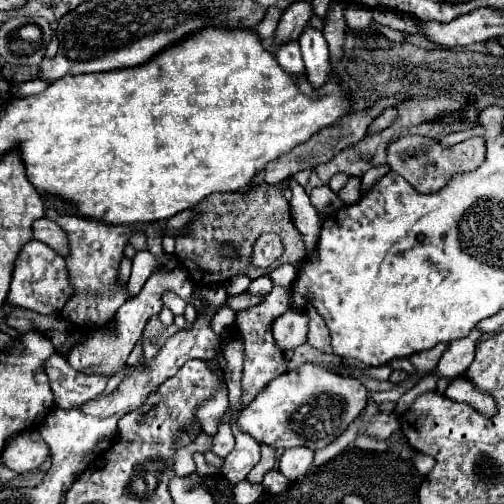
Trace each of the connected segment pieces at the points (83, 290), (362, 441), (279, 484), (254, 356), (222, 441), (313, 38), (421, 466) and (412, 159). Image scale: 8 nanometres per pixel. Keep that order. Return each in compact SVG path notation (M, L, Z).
M46 208L44 214L48 220L54 220L68 238L68 282L72 286L72 296L68 298L66 306L62 308L62 316L72 320L74 324L104 324L108 318L116 314L116 310L128 300L128 284L122 286L118 278L120 258L124 254L124 246L132 234L128 226L108 226L104 222L96 222L94 218L84 218L76 214L62 214L56 208Z
M360 434L354 444L356 444L358 448L362 448L362 450L374 450L374 452L384 452L384 450L388 448L386 440L380 440L380 438L374 438L374 436L368 438L368 436L364 436L364 434Z
M270 470L270 472L264 476L264 488L266 488L268 492L272 492L272 494L282 492L288 484L290 484L290 480L284 478L284 476L282 476L280 472L276 472L276 470Z
M274 284L272 290L264 296L264 300L252 308L246 308L238 312L236 318L236 332L246 338L246 360L244 360L244 374L242 374L242 404L248 406L264 388L268 382L278 378L288 370L288 358L286 354L278 348L274 336L272 336L272 320L284 314L291 306L286 305L292 298L292 290L286 286Z
M220 424L212 452L224 458L224 456L228 456L228 454L234 450L234 444L236 444L236 440L234 440L232 432L228 430L228 424Z
M304 28L300 38L300 48L302 48L302 56L304 56L304 64L306 64L306 74L308 80L314 86L322 86L330 74L330 58L328 58L328 44L322 36L322 32L318 28Z
M418 452L416 458L414 458L414 466L416 466L416 470L418 470L420 474L428 474L428 472L432 470L434 464L436 464L436 460L434 460L432 456L422 454L422 452Z
M402 136L400 140L388 146L388 164L394 172L404 176L420 194L436 194L452 180L452 176L468 174L476 170L484 162L484 152L486 152L486 144L482 138L468 138L460 144L444 148L440 146L438 140L432 138Z

